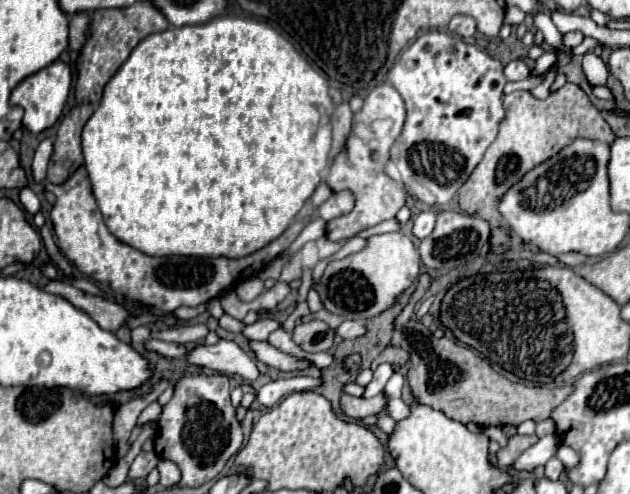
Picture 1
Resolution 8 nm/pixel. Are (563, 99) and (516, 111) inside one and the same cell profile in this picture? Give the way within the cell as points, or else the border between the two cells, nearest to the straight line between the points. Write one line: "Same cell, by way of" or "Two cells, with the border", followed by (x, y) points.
Same cell, by way of (535, 103)

